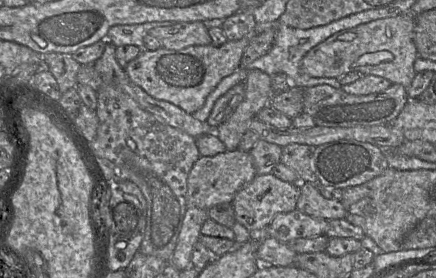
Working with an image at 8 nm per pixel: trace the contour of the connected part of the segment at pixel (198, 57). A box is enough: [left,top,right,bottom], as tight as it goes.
[124,35,252,115]

